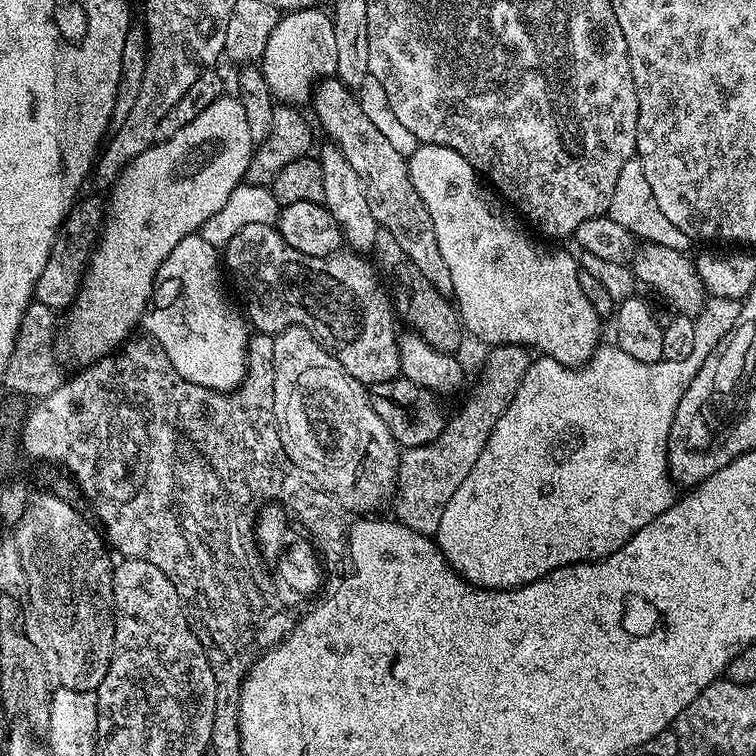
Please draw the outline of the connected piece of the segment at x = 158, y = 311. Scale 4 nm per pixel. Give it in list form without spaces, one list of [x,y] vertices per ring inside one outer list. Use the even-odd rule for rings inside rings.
[[[199,234],[182,238],[182,242],[170,250],[170,258],[166,258],[158,270],[156,287],[152,290],[150,307],[142,324],[143,327],[148,327],[147,335],[157,340],[162,350],[166,350],[166,358],[170,358],[174,370],[178,370],[182,378],[198,386],[213,388],[216,392],[231,392],[239,388],[244,380],[248,366],[250,328],[245,313],[232,305],[232,300],[224,289],[223,275],[225,276],[221,253],[210,246],[210,242],[206,242]]]

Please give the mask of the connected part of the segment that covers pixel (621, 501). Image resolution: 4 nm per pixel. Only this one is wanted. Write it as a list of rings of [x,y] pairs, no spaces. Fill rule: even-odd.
[[[717,296],[705,299],[702,311],[695,317],[694,351],[682,362],[670,362],[666,359],[658,361],[657,364],[638,362],[638,358],[630,358],[630,354],[623,352],[619,346],[597,347],[595,354],[579,366],[563,364],[552,356],[541,355],[533,359],[531,366],[526,370],[526,378],[522,378],[522,386],[518,386],[518,394],[514,394],[514,402],[510,402],[510,406],[506,406],[506,414],[498,418],[498,423],[494,425],[478,462],[474,462],[474,467],[470,469],[470,474],[466,474],[462,486],[454,490],[454,498],[450,498],[450,502],[446,502],[442,510],[442,522],[438,522],[434,539],[450,567],[460,573],[465,580],[477,584],[480,588],[520,588],[523,584],[549,576],[555,568],[606,559],[622,546],[626,546],[626,542],[630,542],[630,538],[634,538],[634,534],[638,534],[642,526],[654,522],[658,514],[670,510],[670,506],[678,499],[678,491],[676,492],[675,486],[672,485],[674,476],[668,461],[668,435],[676,417],[678,402],[682,394],[686,394],[690,382],[696,377],[706,358],[738,322],[740,309],[741,305],[734,300]]]

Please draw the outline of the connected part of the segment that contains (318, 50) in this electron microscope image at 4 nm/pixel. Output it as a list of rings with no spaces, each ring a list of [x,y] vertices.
[[[318,8],[285,13],[281,20],[271,31],[267,38],[266,50],[260,59],[263,77],[266,78],[268,87],[273,97],[288,106],[302,106],[300,104],[311,101],[316,87],[324,79],[333,77],[336,73],[338,62],[338,49],[335,46],[335,35],[331,17]]]

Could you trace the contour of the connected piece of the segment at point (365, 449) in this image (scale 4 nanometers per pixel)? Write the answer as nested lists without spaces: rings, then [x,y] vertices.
[[[285,328],[275,333],[276,341],[274,342],[274,418],[278,426],[278,434],[282,438],[282,446],[286,450],[286,454],[303,472],[309,472],[312,479],[327,490],[331,496],[338,498],[338,502],[342,502],[342,506],[348,509],[352,514],[372,514],[375,508],[380,508],[388,500],[388,495],[395,493],[398,488],[398,477],[400,474],[400,454],[401,447],[397,444],[395,438],[390,434],[390,430],[386,426],[386,422],[382,422],[382,418],[378,418],[378,414],[374,414],[374,410],[370,407],[370,398],[368,397],[369,389],[362,383],[358,382],[358,378],[354,378],[342,366],[342,362],[338,362],[338,358],[334,358],[322,345],[316,340],[305,328]]]

